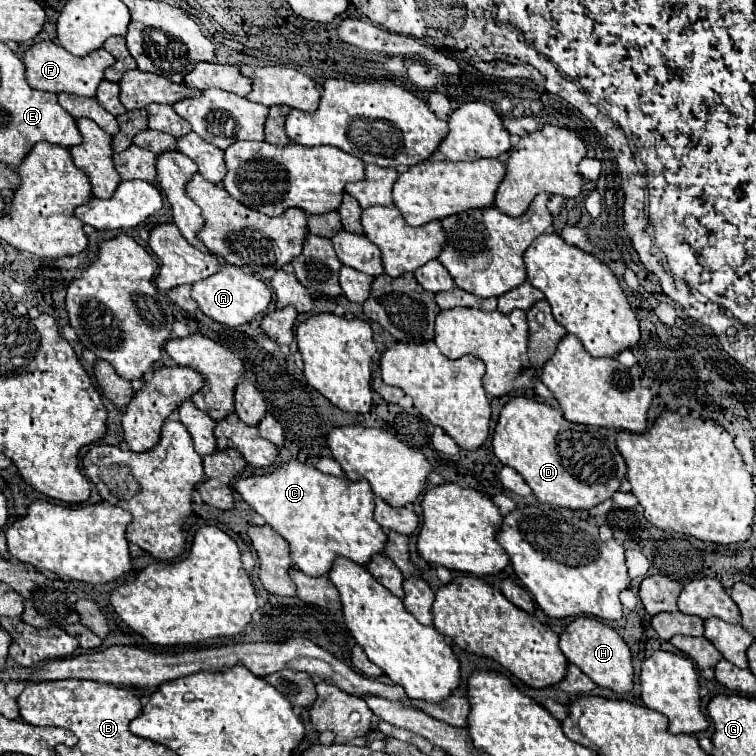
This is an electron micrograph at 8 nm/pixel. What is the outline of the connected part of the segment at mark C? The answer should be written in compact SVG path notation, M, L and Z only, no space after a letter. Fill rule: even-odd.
M293 459L293 461L283 463L271 473L237 479L233 489L243 497L245 503L253 507L253 511L257 511L267 521L267 525L271 525L289 543L291 561L305 575L311 575L311 577L327 575L337 555L353 559L359 565L365 565L367 559L371 559L371 555L383 553L385 531L373 519L373 507L375 507L373 491L365 479L351 481L347 477L327 475L315 467L309 467Z

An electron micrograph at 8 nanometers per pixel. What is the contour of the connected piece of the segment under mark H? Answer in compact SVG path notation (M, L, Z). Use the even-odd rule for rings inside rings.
M577 617L561 633L561 651L575 663L593 683L607 687L615 693L627 693L633 685L633 665L631 651L625 639L607 623L601 623L595 617Z

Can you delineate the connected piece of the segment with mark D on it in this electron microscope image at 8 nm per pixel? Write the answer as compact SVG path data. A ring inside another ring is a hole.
M511 397L511 401L503 405L493 431L493 451L503 465L513 467L525 479L541 503L565 509L591 509L603 503L619 489L625 477L625 461L621 459L611 435L605 435L601 427L571 423L563 419L559 409L527 397Z

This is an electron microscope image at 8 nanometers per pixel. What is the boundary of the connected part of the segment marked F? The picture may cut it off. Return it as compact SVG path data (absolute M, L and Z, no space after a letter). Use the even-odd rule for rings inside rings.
M37 41L23 55L25 79L33 89L51 91L51 93L67 91L67 93L83 95L83 97L95 97L97 85L99 81L103 81L103 69L107 69L113 61L115 59L105 49L91 51L85 57L75 57L67 53L61 45L55 45L53 41Z

